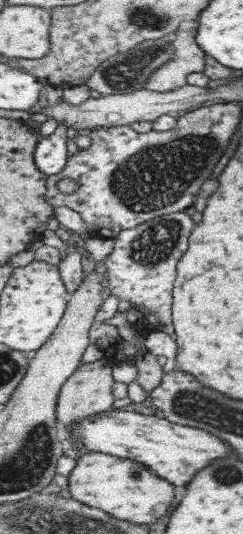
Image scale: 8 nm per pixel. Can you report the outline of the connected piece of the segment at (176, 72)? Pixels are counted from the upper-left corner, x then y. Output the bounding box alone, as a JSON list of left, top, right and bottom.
[146,21,207,92]

